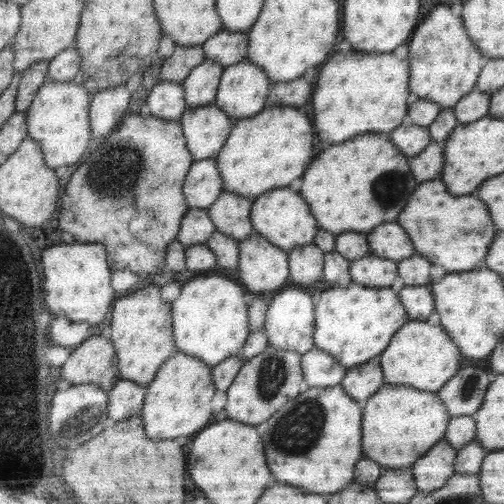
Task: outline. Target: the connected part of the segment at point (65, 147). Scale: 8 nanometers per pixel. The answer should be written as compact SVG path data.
M79 79L66 82L46 81L36 93L31 102L30 108L26 110L26 122L28 129L28 137L38 143L42 149L44 164L51 169L57 169L62 166L70 166L80 162L80 156L87 153L88 142L94 138L89 119L89 108L91 105L92 94L88 88Z

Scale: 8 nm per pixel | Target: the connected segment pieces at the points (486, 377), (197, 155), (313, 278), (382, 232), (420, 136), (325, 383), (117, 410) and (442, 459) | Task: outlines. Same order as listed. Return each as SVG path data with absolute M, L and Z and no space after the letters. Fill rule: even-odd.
M462 368L456 375L446 382L436 394L446 405L446 410L451 418L460 416L471 416L476 413L486 394L486 389L495 379L491 372L488 374L486 368Z
M214 103L187 107L179 118L187 149L195 161L214 158L229 138L233 121Z
M314 243L288 253L289 281L286 286L306 288L323 278L324 251Z
M396 221L379 224L367 234L367 239L370 254L395 263L416 254L408 233Z
M404 123L388 133L390 140L398 150L408 158L417 156L426 150L431 136L427 127Z
M316 347L302 355L300 366L306 384L312 388L328 388L340 385L347 373L347 369L340 366L332 358L332 355L326 354Z
M120 379L109 390L107 413L115 422L141 414L145 401L146 386Z
M442 437L410 467L416 489L427 493L445 486L448 479L455 473L456 455L457 450Z

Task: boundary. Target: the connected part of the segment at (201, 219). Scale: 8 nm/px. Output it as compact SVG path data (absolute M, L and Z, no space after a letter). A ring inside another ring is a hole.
M191 208L183 216L176 241L185 247L204 245L215 230L207 209Z

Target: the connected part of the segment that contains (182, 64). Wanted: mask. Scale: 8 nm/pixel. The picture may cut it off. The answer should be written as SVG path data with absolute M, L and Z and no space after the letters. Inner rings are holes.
M201 45L195 47L176 46L174 53L161 66L160 82L181 83L193 68L205 61Z

